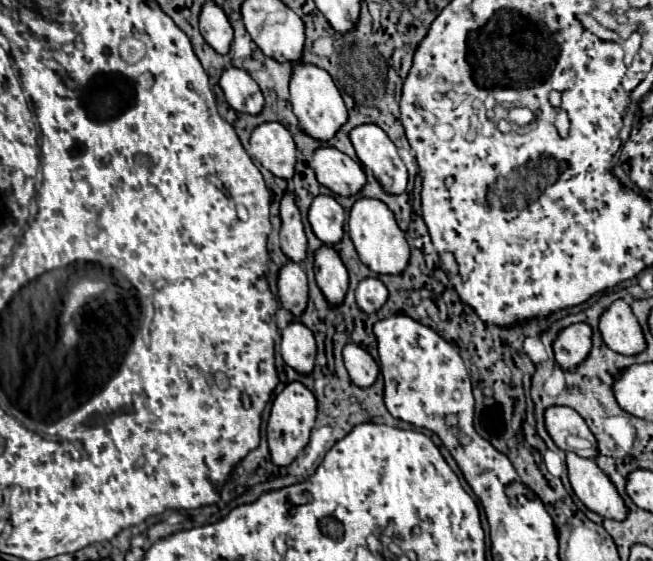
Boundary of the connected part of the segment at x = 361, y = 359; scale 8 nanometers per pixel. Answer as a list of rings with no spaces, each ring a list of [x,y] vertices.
[[[349,342],[343,348],[343,358],[345,358],[345,368],[355,386],[369,388],[377,380],[379,366],[359,344]]]

